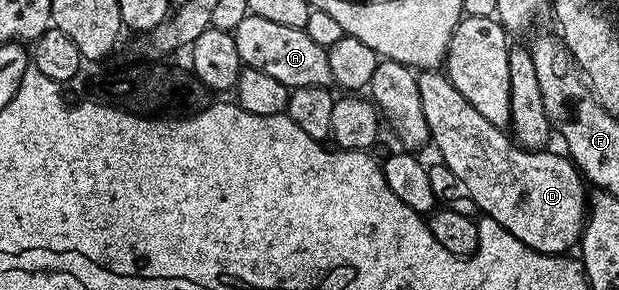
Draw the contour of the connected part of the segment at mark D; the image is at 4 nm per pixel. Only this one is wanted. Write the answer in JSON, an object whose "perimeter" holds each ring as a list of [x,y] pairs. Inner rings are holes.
{"perimeter":[[[440,69],[420,71],[417,83],[432,145],[437,145],[446,168],[461,181],[470,200],[482,210],[480,213],[491,220],[499,220],[499,224],[503,224],[503,228],[507,228],[511,236],[523,240],[523,244],[538,250],[540,254],[561,256],[572,251],[569,249],[572,246],[574,249],[580,243],[581,232],[587,221],[587,182],[572,161],[564,153],[552,154],[552,149],[549,148],[527,150],[518,146],[502,127],[491,124],[487,116],[475,112],[467,96],[463,96],[463,92],[459,92],[459,88],[455,88],[455,84],[451,84]]]}

